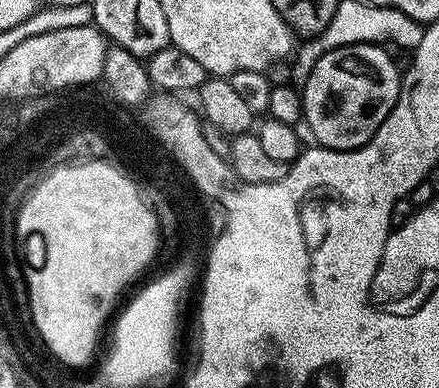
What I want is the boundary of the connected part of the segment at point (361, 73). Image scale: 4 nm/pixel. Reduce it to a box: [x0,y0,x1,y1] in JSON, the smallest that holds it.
[303,43,402,151]

